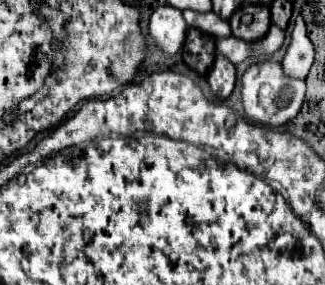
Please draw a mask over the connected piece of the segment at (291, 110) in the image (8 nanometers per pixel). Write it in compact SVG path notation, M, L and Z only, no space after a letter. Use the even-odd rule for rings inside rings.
M274 61L254 63L252 67L246 69L246 73L242 77L244 115L250 121L266 125L266 127L280 127L280 125L292 121L304 103L304 93L306 93L306 81L288 77L282 71L282 65L274 63Z

